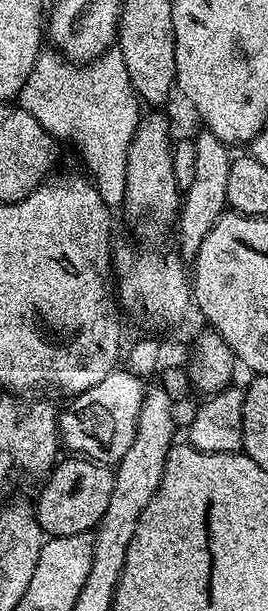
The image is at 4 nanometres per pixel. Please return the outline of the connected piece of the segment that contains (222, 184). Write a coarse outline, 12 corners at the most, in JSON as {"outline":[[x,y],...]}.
{"outline":[[200,130],[194,178],[178,213],[180,259],[202,240],[229,207],[229,145]]}

